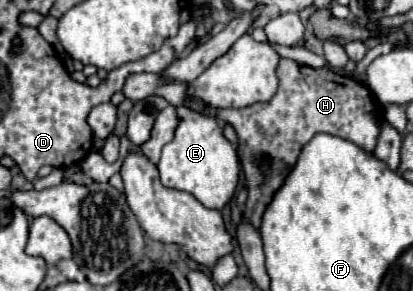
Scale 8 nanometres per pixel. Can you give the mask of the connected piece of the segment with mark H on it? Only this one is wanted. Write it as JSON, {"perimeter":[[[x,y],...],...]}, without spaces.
{"perimeter":[[[281,59],[277,75],[279,89],[271,101],[257,103],[245,109],[207,111],[233,125],[239,135],[237,153],[249,189],[243,217],[255,229],[259,229],[265,207],[271,203],[275,191],[289,175],[299,151],[305,143],[313,139],[313,135],[331,133],[341,139],[353,141],[361,149],[373,153],[379,135],[379,121],[383,119],[377,99],[357,79],[335,75],[327,69],[311,69],[307,65],[297,65],[289,59]]]}

